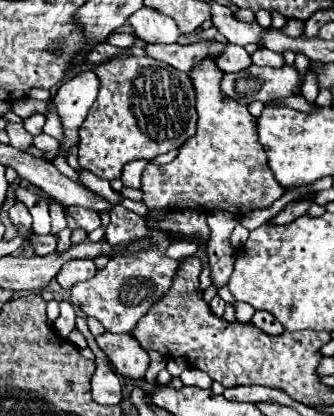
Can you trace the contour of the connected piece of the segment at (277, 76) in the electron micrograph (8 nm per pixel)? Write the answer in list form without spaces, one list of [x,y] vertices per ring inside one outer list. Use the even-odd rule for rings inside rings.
[[[251,64],[247,70],[225,74],[221,82],[223,94],[243,104],[251,104],[255,100],[271,102],[287,98],[299,86],[301,86],[301,76],[297,68],[287,64],[283,68],[267,68]]]

